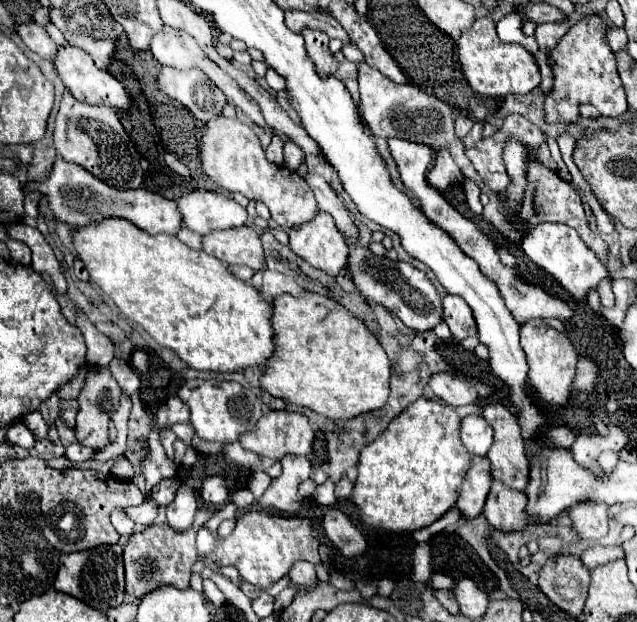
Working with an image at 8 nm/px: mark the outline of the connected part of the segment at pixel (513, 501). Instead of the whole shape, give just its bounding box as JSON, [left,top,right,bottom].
[484,480,530,534]

